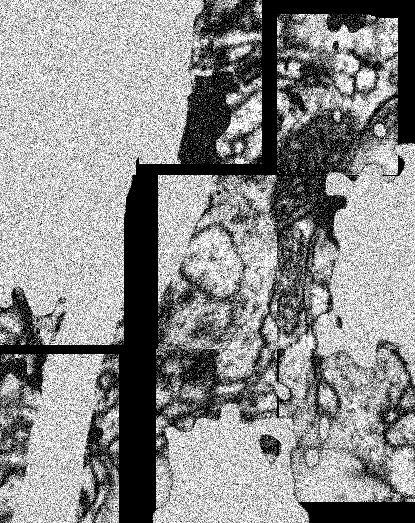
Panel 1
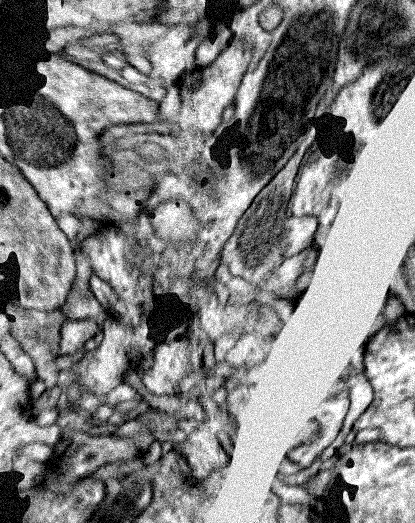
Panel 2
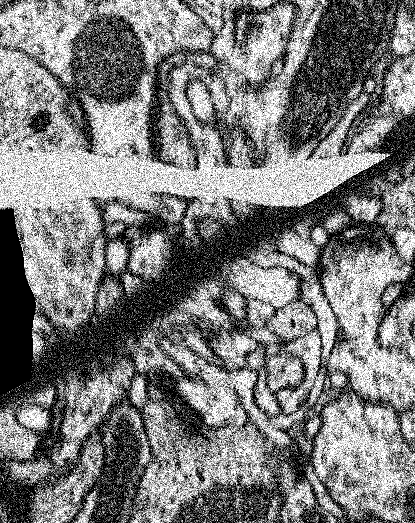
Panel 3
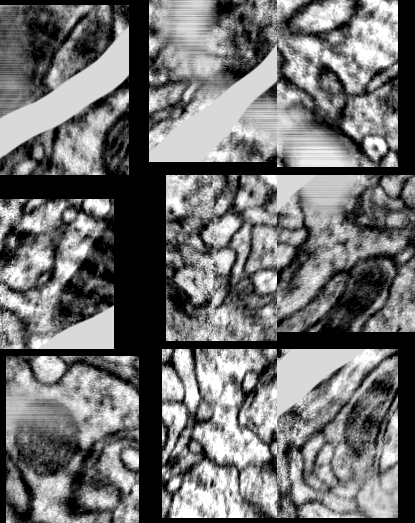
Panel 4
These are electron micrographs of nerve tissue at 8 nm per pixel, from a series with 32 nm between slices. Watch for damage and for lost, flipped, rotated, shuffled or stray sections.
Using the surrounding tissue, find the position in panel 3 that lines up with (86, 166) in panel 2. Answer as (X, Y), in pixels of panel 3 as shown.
(146, 104)

